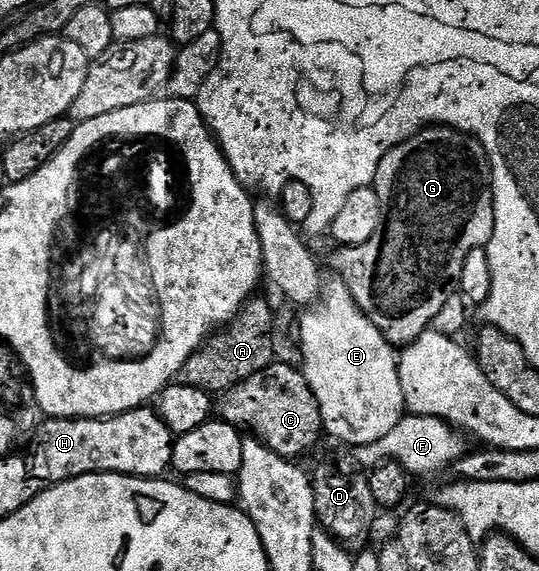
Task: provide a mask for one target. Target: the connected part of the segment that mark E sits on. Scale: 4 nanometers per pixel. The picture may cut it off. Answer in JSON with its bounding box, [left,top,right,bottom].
[299,281,405,448]

